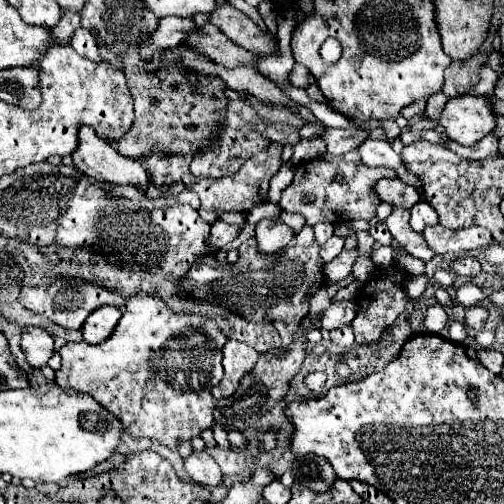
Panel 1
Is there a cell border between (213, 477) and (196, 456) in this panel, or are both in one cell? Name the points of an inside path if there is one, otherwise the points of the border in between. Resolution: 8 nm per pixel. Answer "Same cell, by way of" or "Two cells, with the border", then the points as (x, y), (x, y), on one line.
Same cell, by way of (204, 465)

